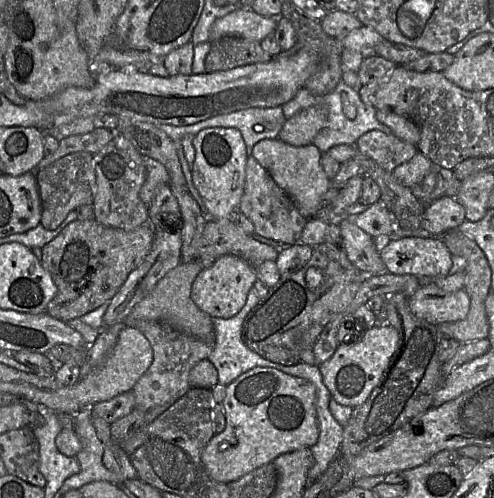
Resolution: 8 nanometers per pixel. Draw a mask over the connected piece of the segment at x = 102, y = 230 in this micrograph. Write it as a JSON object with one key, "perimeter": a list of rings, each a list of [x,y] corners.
{"perimeter":[[[94,218],[71,222],[42,248],[41,264],[57,287],[46,313],[68,322],[109,302],[151,249],[154,230],[150,223],[132,231],[107,227]]]}

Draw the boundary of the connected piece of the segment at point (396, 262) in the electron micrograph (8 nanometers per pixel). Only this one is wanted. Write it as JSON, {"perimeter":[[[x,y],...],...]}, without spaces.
{"perimeter":[[[406,236],[398,239],[382,239],[380,257],[389,273],[414,275],[421,279],[449,275],[452,267],[452,254],[440,238]]]}

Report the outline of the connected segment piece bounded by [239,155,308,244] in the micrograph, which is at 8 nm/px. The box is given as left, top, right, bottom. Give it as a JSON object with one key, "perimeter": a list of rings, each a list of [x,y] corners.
{"perimeter":[[[252,155],[247,158],[245,188],[239,211],[253,223],[256,234],[283,244],[300,242],[308,221],[301,215],[290,195],[277,185],[269,172]]]}

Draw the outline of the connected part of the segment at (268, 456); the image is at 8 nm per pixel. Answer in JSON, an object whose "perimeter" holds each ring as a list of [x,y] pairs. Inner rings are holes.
{"perimeter":[[[256,367],[237,377],[226,386],[225,429],[202,452],[208,475],[217,482],[231,482],[281,454],[314,446],[319,439],[316,401],[311,382],[275,368]]]}

